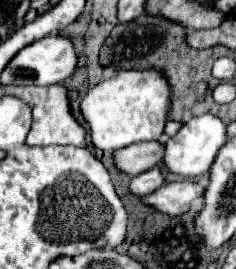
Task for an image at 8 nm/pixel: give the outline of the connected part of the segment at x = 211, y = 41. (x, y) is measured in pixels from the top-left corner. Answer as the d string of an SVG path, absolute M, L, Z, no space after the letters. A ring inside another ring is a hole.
M212 28L212 30L194 30L186 34L188 46L200 50L200 48L210 48L216 46L216 42L220 42L220 30Z

